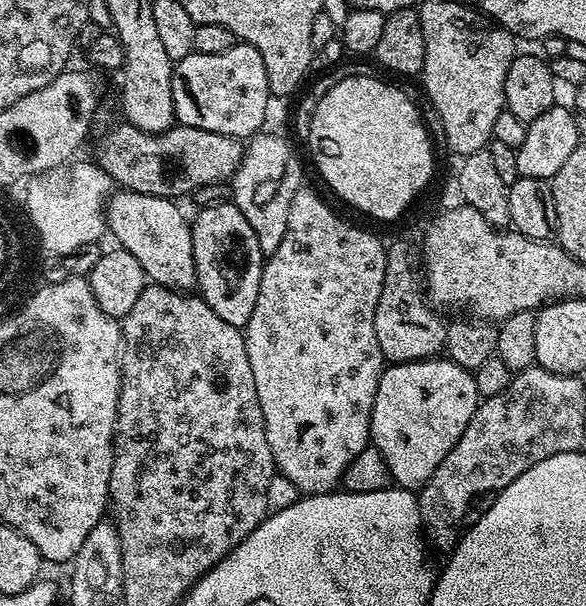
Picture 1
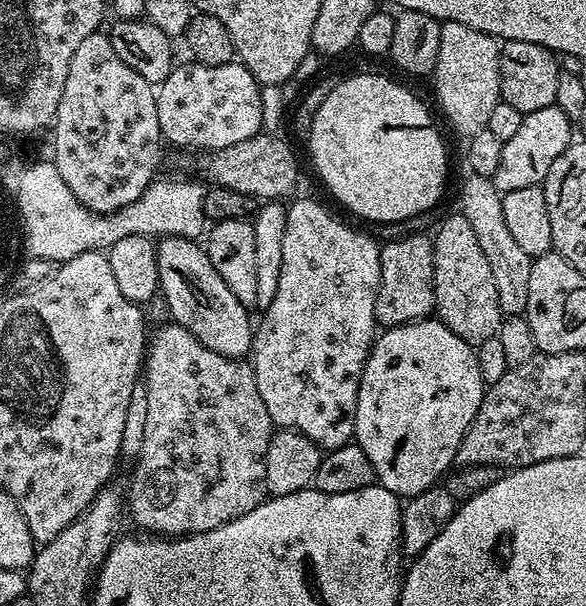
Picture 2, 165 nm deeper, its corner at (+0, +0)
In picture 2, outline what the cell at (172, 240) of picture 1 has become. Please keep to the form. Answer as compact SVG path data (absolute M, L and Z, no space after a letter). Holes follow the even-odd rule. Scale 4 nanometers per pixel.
M165 236L156 244L158 278L162 300L168 303L168 312L202 346L223 356L244 358L252 351L254 320L248 317L249 309L230 294L230 286L222 282L218 270L210 262L207 251L187 236Z

